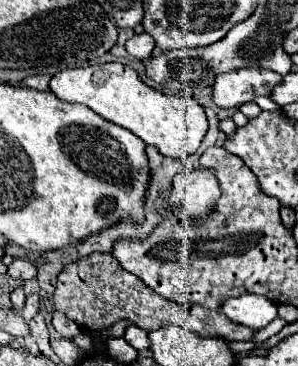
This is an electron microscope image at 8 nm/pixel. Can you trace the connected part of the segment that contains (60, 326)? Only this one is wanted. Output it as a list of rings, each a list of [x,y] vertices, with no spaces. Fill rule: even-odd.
[[[53,312],[53,328],[63,336],[63,338],[75,338],[81,334],[81,328],[69,320],[65,314],[61,312]]]

